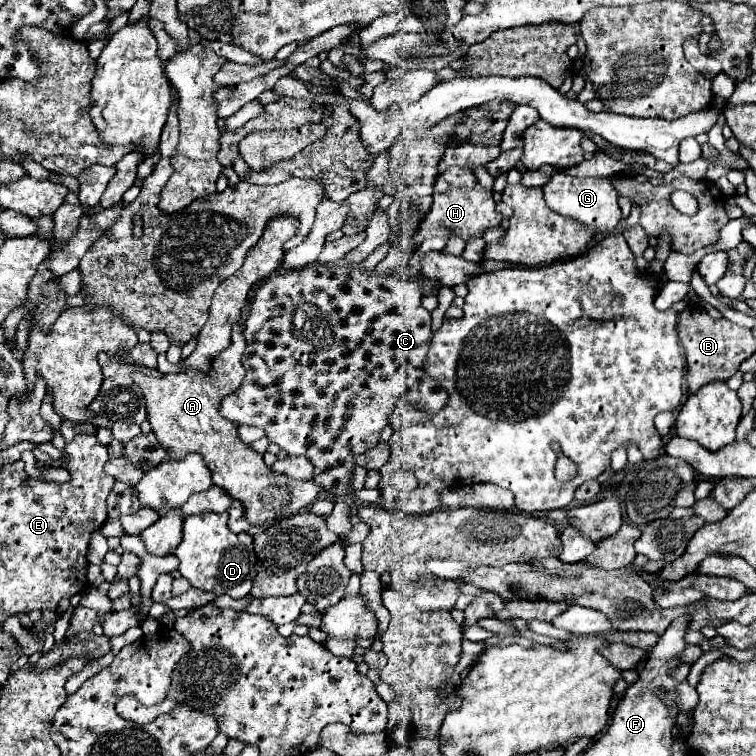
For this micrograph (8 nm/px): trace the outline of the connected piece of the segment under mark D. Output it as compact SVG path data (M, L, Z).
M203 512L187 516L183 522L183 542L175 548L175 556L179 558L179 572L187 578L195 588L215 592L217 596L231 596L235 600L247 596L255 578L257 556L253 550L251 534L235 534L227 526L229 514Z

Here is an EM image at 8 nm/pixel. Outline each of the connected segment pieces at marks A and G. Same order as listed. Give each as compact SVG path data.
M237 322L233 326L231 346L211 360L209 372L183 368L177 374L163 374L159 378L149 378L147 374L135 370L133 382L139 384L139 388L143 390L147 404L147 418L159 442L173 452L169 456L183 458L189 452L203 454L213 474L213 484L221 486L235 500L243 502L247 520L251 524L265 524L267 520L295 516L301 508L309 506L323 488L313 480L303 482L273 472L263 462L261 454L253 452L247 444L239 440L233 422L221 418L217 410L221 396L231 394L231 390L237 390L239 384L243 382L245 370L241 364L241 356L245 352L245 346L247 346L245 328L241 322Z
M555 172L551 180L543 186L543 194L551 210L569 218L577 218L587 226L593 226L597 232L613 230L621 220L621 208L617 204L619 194L611 178L575 178L563 172Z

